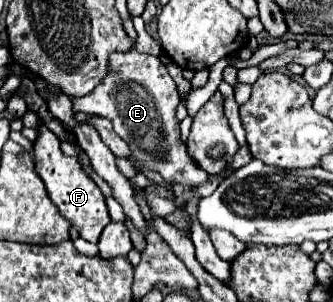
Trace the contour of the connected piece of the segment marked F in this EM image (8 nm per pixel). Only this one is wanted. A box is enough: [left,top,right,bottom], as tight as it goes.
[33,124,111,244]

